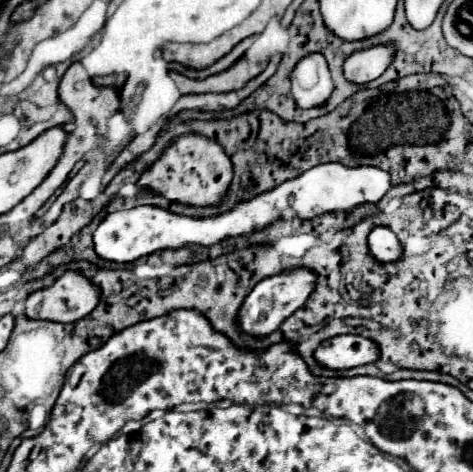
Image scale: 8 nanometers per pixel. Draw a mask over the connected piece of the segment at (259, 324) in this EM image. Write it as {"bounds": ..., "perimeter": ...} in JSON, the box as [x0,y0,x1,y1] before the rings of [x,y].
{"bounds":[238,266,318,336],"perimeter":[[[306,266],[292,268],[286,272],[280,272],[276,276],[264,278],[254,286],[254,290],[246,296],[242,308],[240,308],[240,318],[238,318],[238,330],[250,334],[250,336],[266,336],[274,332],[290,314],[294,314],[314,292],[316,288],[318,274]]]}

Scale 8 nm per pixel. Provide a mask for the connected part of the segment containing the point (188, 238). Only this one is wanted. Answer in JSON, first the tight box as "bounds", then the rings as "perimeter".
{"bounds":[94,162,390,262],"perimeter":[[[340,162],[318,164],[304,174],[278,184],[276,188],[254,196],[252,200],[238,202],[232,210],[208,216],[208,218],[192,218],[168,212],[158,206],[136,206],[130,210],[118,210],[108,214],[94,232],[96,252],[104,260],[112,262],[134,262],[142,256],[148,256],[156,250],[180,248],[186,244],[202,244],[210,246],[226,236],[240,236],[252,232],[254,228],[264,228],[270,220],[278,220],[286,208],[292,208],[298,218],[310,220],[334,210],[352,210],[364,202],[378,202],[390,188],[390,174],[376,166],[356,166],[348,168]]]}

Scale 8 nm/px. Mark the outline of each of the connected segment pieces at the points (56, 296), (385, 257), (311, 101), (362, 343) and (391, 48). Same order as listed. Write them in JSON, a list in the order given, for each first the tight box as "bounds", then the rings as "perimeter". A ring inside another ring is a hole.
[{"bounds":[26,270,102,322],"perimeter":[[[66,270],[56,282],[48,288],[36,290],[26,300],[26,316],[34,320],[52,320],[52,322],[78,322],[80,318],[88,316],[100,302],[102,290],[92,280],[88,280],[78,270]]]},{"bounds":[368,226,402,264],"perimeter":[[[388,226],[372,228],[372,232],[368,234],[368,246],[370,246],[372,256],[376,260],[382,260],[384,264],[398,260],[400,254],[402,254],[400,242],[398,242],[396,234]]]},{"bounds":[290,52,334,108],"perimeter":[[[318,52],[304,56],[294,66],[290,82],[292,82],[292,96],[300,108],[322,106],[334,90],[326,58]]]},{"bounds":[314,336,380,370],"perimeter":[[[334,336],[314,352],[316,360],[332,370],[344,370],[364,366],[380,360],[380,348],[376,342],[364,336]]]},{"bounds":[344,42,398,84],"perimeter":[[[386,42],[386,44],[374,44],[370,48],[352,52],[344,60],[346,80],[350,80],[354,84],[368,84],[368,82],[376,80],[394,62],[396,50],[398,48],[394,42]]]}]

